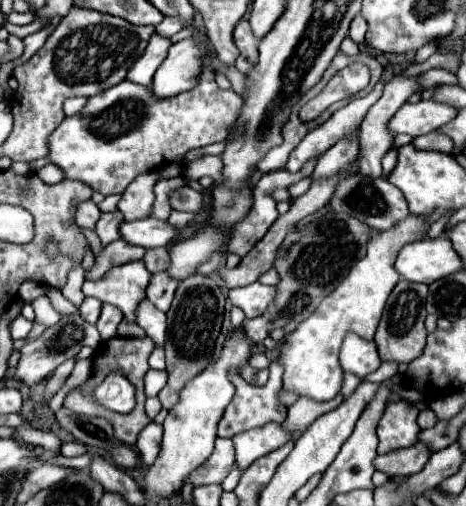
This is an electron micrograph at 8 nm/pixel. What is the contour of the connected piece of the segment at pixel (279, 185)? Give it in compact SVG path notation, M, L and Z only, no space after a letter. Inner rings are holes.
M317 159L307 161L300 173L290 173L286 169L278 169L278 171L270 171L270 173L262 175L262 179L256 183L256 189L254 189L254 205L252 205L250 213L246 215L244 221L238 223L232 239L228 241L226 249L230 253L244 257L266 235L268 227L278 217L276 201L274 201L272 193L276 189L288 189L290 185L311 175L316 161Z

